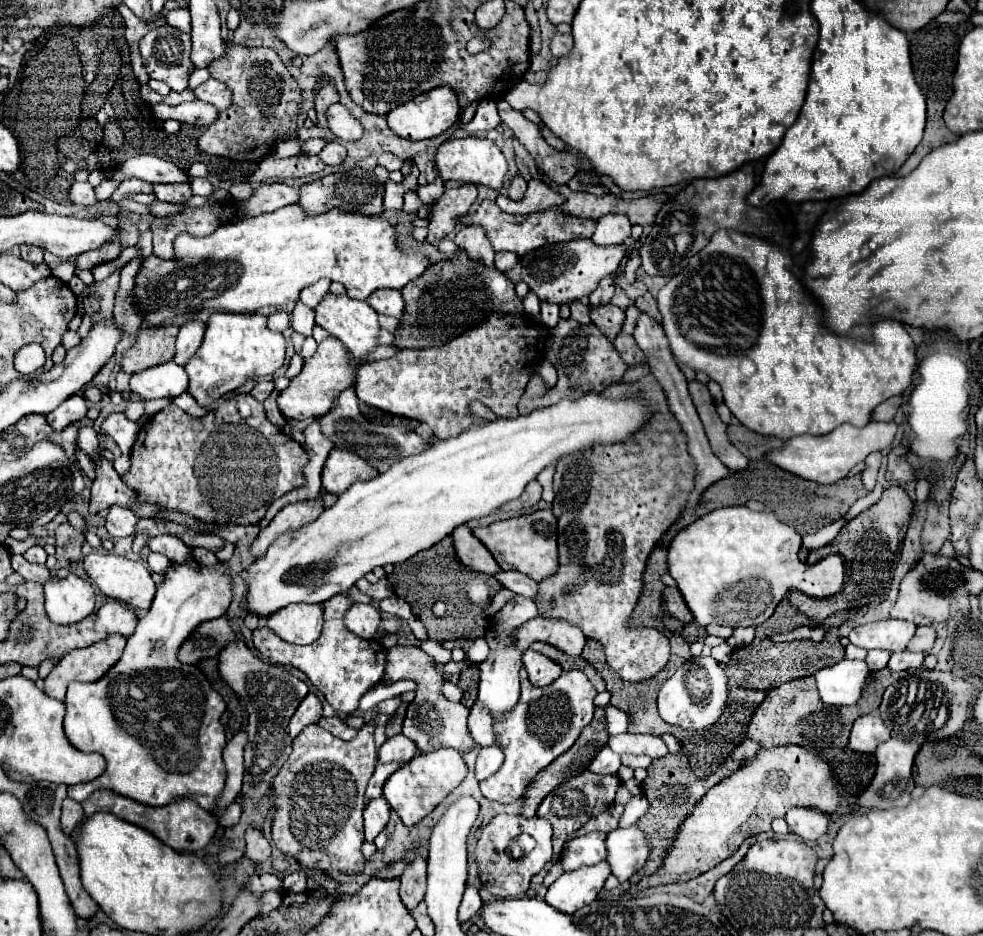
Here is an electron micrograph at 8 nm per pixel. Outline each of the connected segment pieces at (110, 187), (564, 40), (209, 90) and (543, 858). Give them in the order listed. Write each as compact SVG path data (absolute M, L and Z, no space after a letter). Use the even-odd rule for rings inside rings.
M103 180L97 188L95 188L95 198L97 202L103 202L103 200L109 200L111 194L117 190L117 182L111 182L111 180Z
M555 34L553 40L551 40L551 52L553 52L553 58L559 60L559 58L567 58L571 54L571 48L573 48L573 36L571 34Z
M209 78L205 84L195 88L193 92L195 92L195 96L199 100L205 100L205 102L213 104L217 110L227 110L231 106L231 102L233 102L231 90L223 82L213 80L213 78Z
M499 814L495 816L481 832L479 836L479 842L475 846L475 862L477 862L477 876L479 876L479 882L481 886L491 892L493 896L497 898L517 898L517 896L523 896L529 888L529 882L531 878L541 872L545 868L545 864L551 860L553 856L553 850L551 850L551 824L543 822L541 818L521 818L519 814L517 816L511 816L511 814ZM527 832L529 836L535 838L537 846L535 850L529 854L529 856L523 856L519 860L513 860L507 852L509 848L509 842Z

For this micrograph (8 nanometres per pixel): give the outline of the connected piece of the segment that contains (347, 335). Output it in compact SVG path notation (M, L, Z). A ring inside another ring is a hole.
M327 294L315 308L315 322L325 328L331 336L339 338L345 348L353 354L357 362L363 362L365 354L377 346L377 336L379 336L379 322L377 322L377 312L371 310L371 306L363 300L353 300L347 294Z

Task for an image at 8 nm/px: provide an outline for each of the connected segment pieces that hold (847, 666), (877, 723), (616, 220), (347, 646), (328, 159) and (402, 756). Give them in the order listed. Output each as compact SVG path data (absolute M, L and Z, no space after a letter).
M841 660L829 668L815 672L815 682L821 700L827 706L853 706L857 704L869 668L861 660Z
M867 714L855 720L849 736L849 748L855 752L871 754L881 742L887 742L887 740L889 740L889 730L879 718L879 714Z
M605 214L597 220L597 230L593 234L593 242L601 246L621 244L631 236L631 222L623 214Z
M339 594L331 598L329 602L325 602L323 604L323 616L325 616L323 632L313 644L305 646L289 644L277 638L275 634L271 634L271 630L267 628L253 632L253 644L263 654L263 658L275 664L293 666L301 670L311 680L311 684L327 698L327 702L341 714L353 714L359 706L361 696L367 694L373 686L377 686L383 680L385 656L387 656L387 648L383 644L373 642L373 640L371 642L363 640L345 628L343 616L353 604L355 602L351 600L349 594Z
M329 142L321 152L319 152L319 158L327 164L327 166L337 166L345 160L347 156L347 150L341 142Z
M397 734L393 738L387 738L385 744L379 748L379 764L389 764L389 762L409 762L417 754L417 746L403 734Z

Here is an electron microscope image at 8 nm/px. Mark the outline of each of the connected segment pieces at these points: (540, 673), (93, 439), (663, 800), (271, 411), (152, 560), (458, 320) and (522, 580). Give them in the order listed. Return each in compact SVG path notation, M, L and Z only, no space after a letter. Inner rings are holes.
M527 650L523 654L523 666L529 672L531 684L539 686L539 688L549 686L563 672L561 666L557 666L557 662L551 662L551 658L547 658L547 656L539 654L539 652L533 652L533 650Z
M89 426L79 428L79 448L89 454L89 458L95 462L95 452L97 452L97 436L95 430Z
M683 752L679 756L673 756L673 754L667 754L663 756L661 760L653 760L647 768L647 778L643 780L643 794L647 796L647 800L651 802L651 808L649 812L637 822L639 830L643 830L647 834L647 842L649 842L649 848L651 848L651 854L645 862L645 866L631 878L631 884L635 884L637 880L641 880L643 876L649 876L653 874L661 864L663 864L663 854L669 850L677 830L679 830L679 824L687 818L687 814L691 814L691 810L695 808L697 800L701 800L701 796L711 788L715 786L717 782L721 782L721 778L725 778L727 774L733 774L741 764L727 758L725 762L719 764L719 768L705 776L705 778L699 778L693 768L691 768L691 762L689 762L689 756Z
M277 390L265 400L265 416L267 416L267 420L269 420L273 426L283 428L283 426L285 426L285 418L279 414L279 408L277 408L275 400L277 400Z
M149 552L149 556L147 556L147 564L149 564L151 572L165 574L167 564L171 564L171 562L169 562L169 558L167 558L167 556L163 556L163 554L159 554L159 552Z
M465 250L455 252L451 258L445 258L429 266L419 278L407 284L403 290L405 314L395 330L395 348L429 348L441 346L451 338L473 328L475 322L481 322L487 314L521 314L523 300L515 294L513 282L499 272L495 266L481 266L481 262L471 260Z
M499 570L495 574L495 578L507 586L507 590L515 592L515 594L521 594L521 596L527 596L527 598L535 598L537 594L537 582L535 580L529 580L527 576L523 576L521 572L505 572L505 570Z

